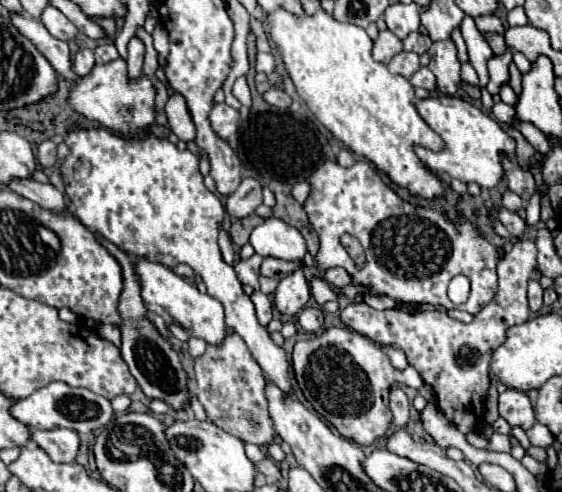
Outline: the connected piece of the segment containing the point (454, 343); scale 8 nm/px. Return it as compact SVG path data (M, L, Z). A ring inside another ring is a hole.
M517 240L513 250L499 256L497 262L497 290L489 304L473 316L469 324L457 322L447 312L417 312L407 314L399 308L375 310L365 302L351 302L341 310L341 320L349 330L355 330L377 344L391 344L405 352L409 364L421 374L437 396L437 408L463 434L477 432L483 424L483 410L487 390L491 384L489 362L491 354L505 342L507 330L529 320L531 310L527 304L527 282L537 266L537 246L533 240Z

